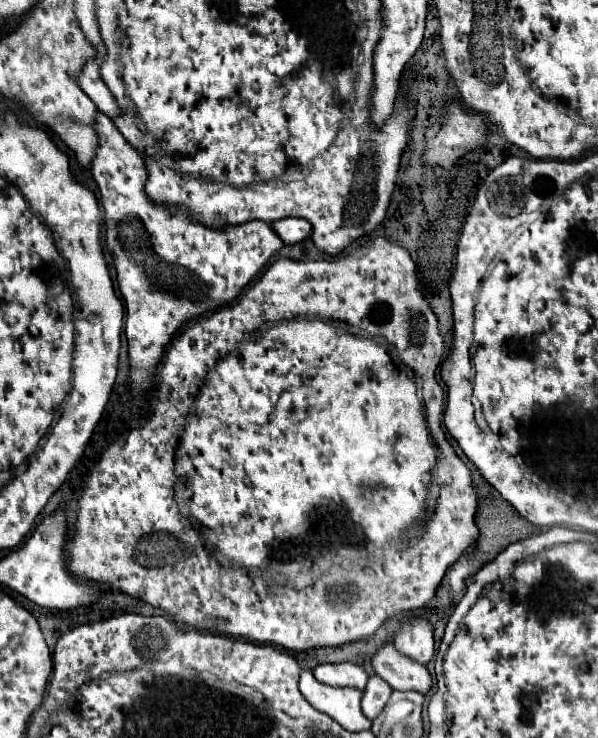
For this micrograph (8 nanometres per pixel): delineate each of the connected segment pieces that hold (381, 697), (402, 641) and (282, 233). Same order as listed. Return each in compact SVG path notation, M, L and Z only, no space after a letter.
M370 676L368 686L362 694L362 712L364 712L364 716L374 720L382 712L382 708L386 706L390 694L392 694L392 688L380 676Z
M412 618L412 622L402 624L394 638L394 646L402 656L426 666L434 658L434 638L432 628L426 618Z
M284 218L272 224L276 234L284 240L284 244L298 244L312 236L312 224L304 218Z

